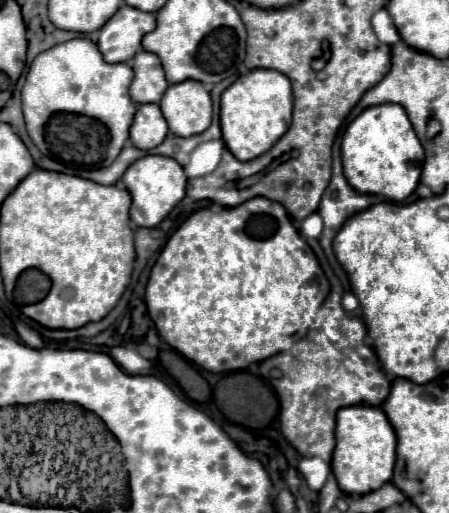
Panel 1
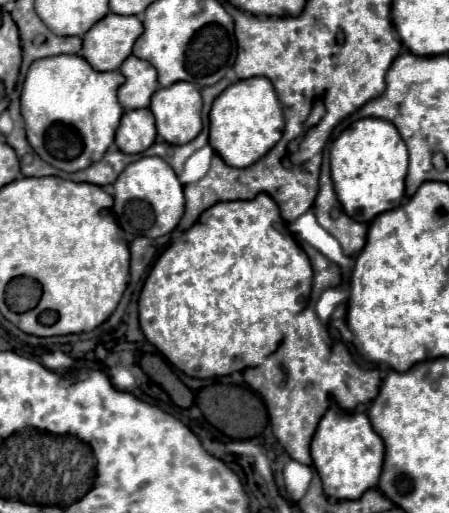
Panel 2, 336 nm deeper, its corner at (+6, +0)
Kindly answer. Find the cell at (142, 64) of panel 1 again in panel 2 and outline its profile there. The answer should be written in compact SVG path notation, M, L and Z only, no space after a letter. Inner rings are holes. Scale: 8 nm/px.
M128 56L120 66L120 72L126 78L126 82L118 90L118 102L122 104L122 108L124 110L146 108L152 94L158 90L156 68L146 60Z

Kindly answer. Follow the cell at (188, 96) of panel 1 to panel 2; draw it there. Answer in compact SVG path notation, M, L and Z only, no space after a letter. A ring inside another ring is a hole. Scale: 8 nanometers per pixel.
M192 82L156 90L150 102L156 130L168 144L188 144L202 130L202 96Z

